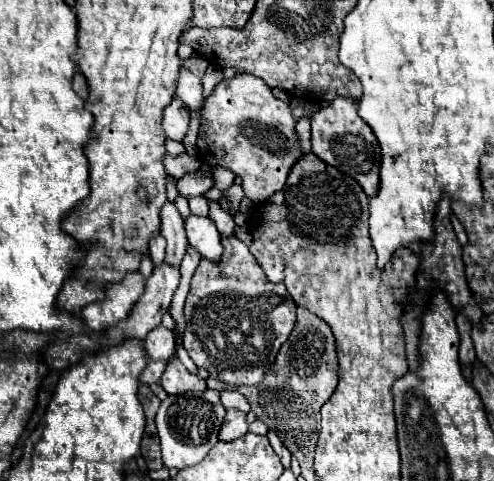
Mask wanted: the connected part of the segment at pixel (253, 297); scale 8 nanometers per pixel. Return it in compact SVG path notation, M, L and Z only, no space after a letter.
M222 235L222 247L224 253L220 261L202 259L192 277L190 293L184 305L184 349L198 367L204 367L208 371L208 377L212 379L218 379L232 387L258 385L268 373L270 365L276 361L276 355L288 339L290 331L294 329L296 303L286 291L284 283L270 283L266 279L266 273L254 261L254 255L248 251L248 245L238 241L234 235Z

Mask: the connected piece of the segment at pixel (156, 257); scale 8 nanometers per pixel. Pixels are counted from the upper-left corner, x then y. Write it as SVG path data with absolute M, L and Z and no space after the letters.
M154 233L154 237L150 239L150 255L154 265L158 265L158 261L164 261L164 249L166 249L166 239L160 233Z

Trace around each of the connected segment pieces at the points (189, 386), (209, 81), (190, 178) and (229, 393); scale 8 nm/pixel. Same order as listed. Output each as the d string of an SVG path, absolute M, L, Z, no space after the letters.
M172 357L168 359L168 365L166 365L166 371L160 379L160 385L164 387L164 391L168 395L182 395L182 393L188 393L188 391L202 391L206 389L206 381L200 379L198 375L190 373L178 357Z
M209 66L202 78L203 84L203 95L206 98L214 90L217 83L223 79L223 74L221 69L214 66Z
M210 167L210 173L202 173L200 169L188 173L186 177L178 179L178 193L186 195L186 197L196 197L196 195L204 195L208 189L214 187L214 167Z
M225 390L220 393L220 399L222 405L226 410L228 409L240 409L246 414L250 411L250 405L246 398L236 390Z

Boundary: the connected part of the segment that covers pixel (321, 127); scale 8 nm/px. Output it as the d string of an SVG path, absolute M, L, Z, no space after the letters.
M336 97L328 107L320 109L312 117L312 153L324 163L340 169L342 173L354 177L366 195L378 191L378 165L380 149L372 129L360 119L358 103L348 97Z

